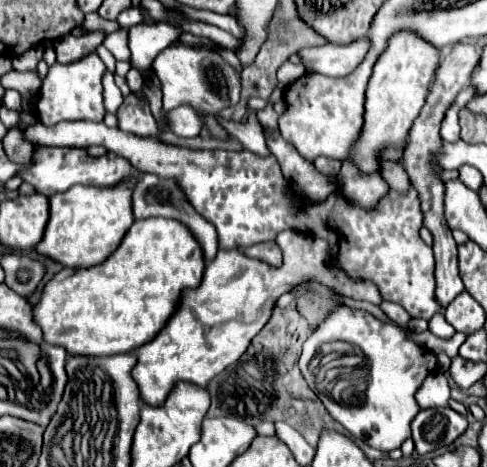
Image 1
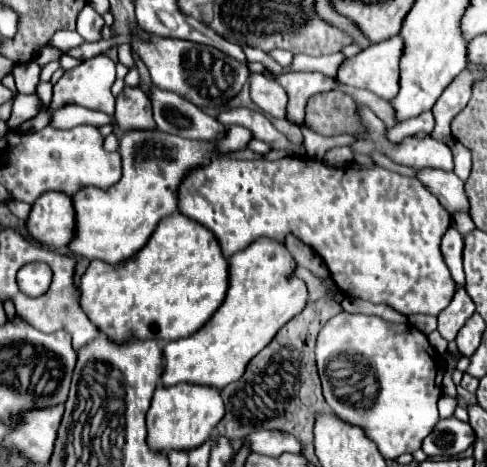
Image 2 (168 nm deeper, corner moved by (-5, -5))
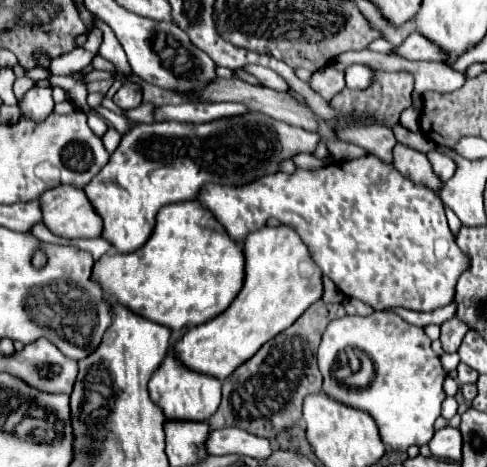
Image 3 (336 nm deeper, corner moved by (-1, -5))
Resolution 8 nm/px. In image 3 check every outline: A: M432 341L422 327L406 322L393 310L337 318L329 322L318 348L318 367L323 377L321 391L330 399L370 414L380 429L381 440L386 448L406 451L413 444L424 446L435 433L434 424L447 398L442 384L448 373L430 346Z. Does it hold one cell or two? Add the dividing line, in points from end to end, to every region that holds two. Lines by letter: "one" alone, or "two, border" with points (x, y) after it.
A: one

